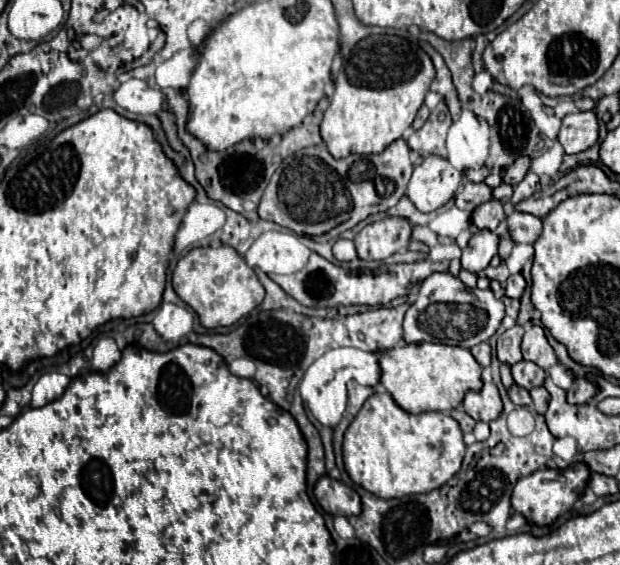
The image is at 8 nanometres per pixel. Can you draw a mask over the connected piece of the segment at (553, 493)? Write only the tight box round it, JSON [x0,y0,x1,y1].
[511,464,591,526]

